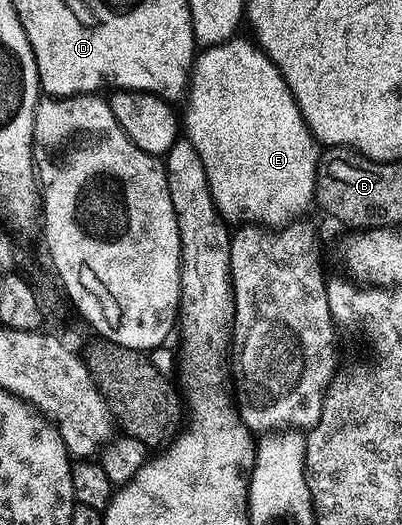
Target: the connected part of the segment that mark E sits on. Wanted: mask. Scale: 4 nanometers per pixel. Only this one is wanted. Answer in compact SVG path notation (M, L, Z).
M235 36L224 44L205 47L195 57L184 95L184 138L192 144L192 148L196 148L214 200L227 223L286 228L297 223L301 219L298 217L314 202L320 146L306 127L302 113L276 64L272 64L269 56L249 37L242 37Z

